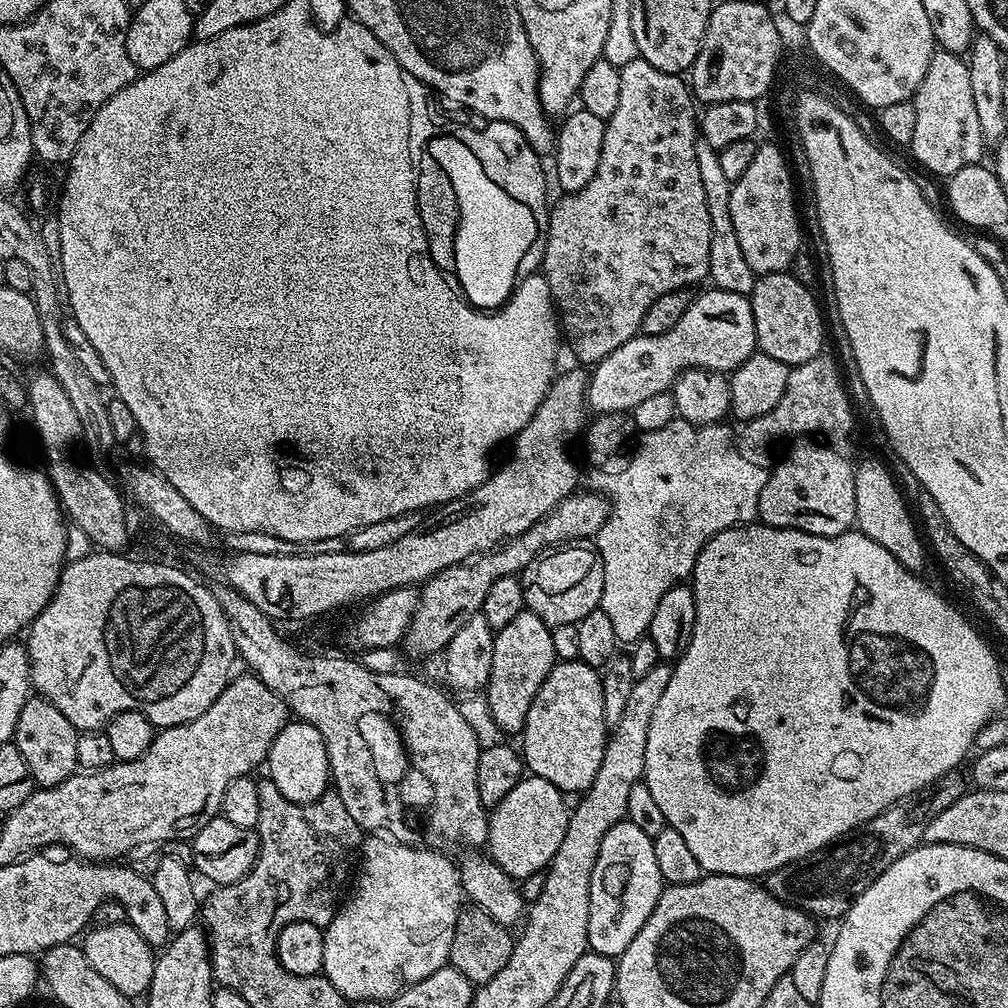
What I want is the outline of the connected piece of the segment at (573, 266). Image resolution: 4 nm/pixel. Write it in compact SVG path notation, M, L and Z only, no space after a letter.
M637 59L619 67L620 86L618 89L618 108L604 125L602 138L602 158L598 158L598 170L594 170L594 178L582 186L582 190L561 195L560 201L551 205L548 214L548 237L544 239L544 259L542 274L550 286L552 303L556 306L558 323L562 329L563 339L572 347L579 363L594 366L602 358L606 358L618 346L622 346L630 337L640 332L642 314L662 298L662 294L691 289L691 284L708 280L710 266L710 210L706 210L706 190L702 190L702 178L698 174L698 158L696 142L698 139L698 104L694 99L691 87L684 84L674 72L663 72L650 62Z

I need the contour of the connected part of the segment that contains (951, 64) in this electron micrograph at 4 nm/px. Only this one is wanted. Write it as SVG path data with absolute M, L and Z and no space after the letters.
M933 51L930 66L926 66L926 78L922 78L912 105L916 111L917 124L914 126L910 151L913 158L924 167L921 169L925 173L936 178L947 178L985 159L984 135L978 126L978 113L974 111L970 74L963 55Z

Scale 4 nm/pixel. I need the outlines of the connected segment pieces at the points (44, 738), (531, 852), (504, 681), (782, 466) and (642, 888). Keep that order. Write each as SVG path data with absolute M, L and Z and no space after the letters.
M29 695L26 706L22 706L14 743L18 750L22 750L22 758L26 758L26 766L30 766L30 774L39 787L57 788L62 782L77 775L78 730L66 719L66 714L58 710L58 706L43 696Z
M527 775L494 809L491 809L488 820L488 843L486 845L488 854L492 860L506 871L509 877L515 880L522 880L541 873L551 863L554 854L562 844L563 835L566 834L568 825L569 807L566 806L565 795L540 776Z
M522 611L507 626L502 626L494 638L494 662L490 662L490 678L486 699L490 713L504 734L523 733L526 714L530 714L530 702L534 694L546 682L550 670L558 663L554 654L552 629L538 614Z
M812 438L793 444L796 445L781 460L779 457L769 471L759 495L757 519L771 528L800 529L822 537L849 531L855 525L857 512L853 461L839 456L827 443Z
M627 818L619 820L602 838L602 846L598 849L598 862L594 862L594 874L590 878L590 922L588 923L588 946L591 951L618 958L634 942L634 934L646 926L646 918L654 910L660 893L666 885L658 870L658 858L654 858L652 837L642 834L634 822Z

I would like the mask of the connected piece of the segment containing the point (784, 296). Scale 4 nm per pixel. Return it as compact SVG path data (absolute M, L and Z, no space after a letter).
M791 271L772 272L757 279L750 299L754 310L756 347L759 351L789 366L810 362L821 355L824 320L820 317L820 308L812 297L812 291L809 285L798 282Z

